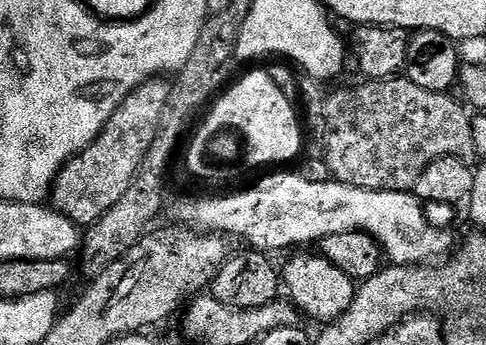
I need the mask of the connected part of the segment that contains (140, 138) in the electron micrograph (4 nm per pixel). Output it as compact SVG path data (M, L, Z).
M149 80L141 84L136 91L126 98L124 103L110 116L110 120L104 125L98 137L93 140L80 154L75 154L63 168L60 175L52 185L50 202L59 214L65 214L67 218L75 222L81 228L91 227L92 223L114 208L122 196L130 188L130 184L136 179L136 173L144 162L144 157L150 152L150 144L154 144L154 136L158 132L158 124L164 118L164 109L168 107L169 83L164 80Z

